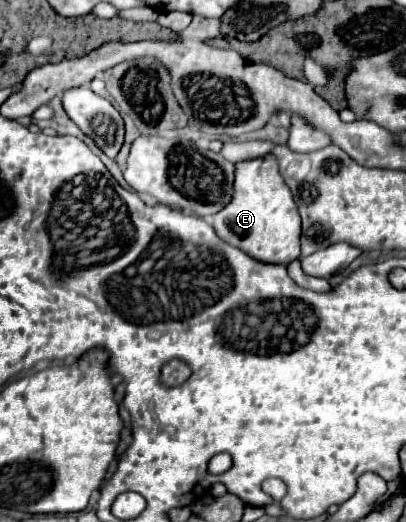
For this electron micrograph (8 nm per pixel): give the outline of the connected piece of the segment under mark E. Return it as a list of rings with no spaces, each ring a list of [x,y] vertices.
[[[273,154],[235,164],[235,194],[231,202],[213,216],[213,228],[227,244],[247,250],[249,256],[261,262],[289,264],[299,258],[299,210],[289,186],[279,174]]]

